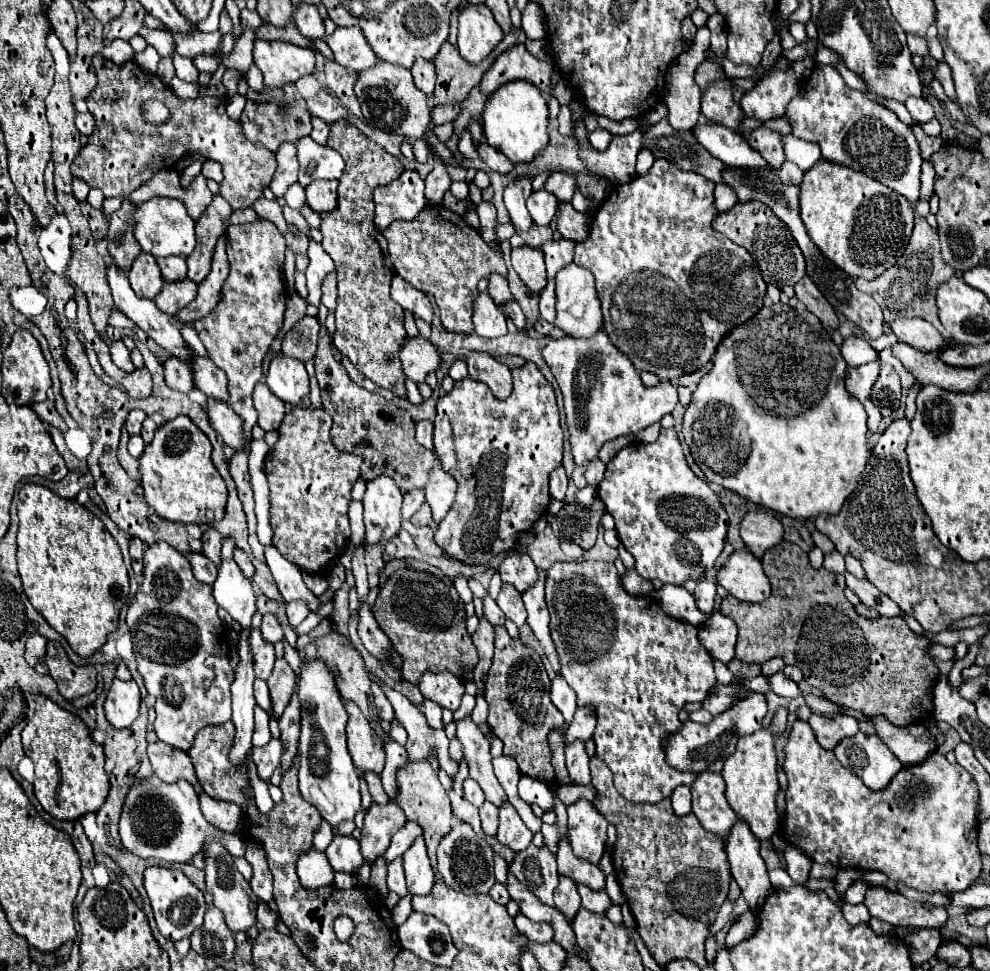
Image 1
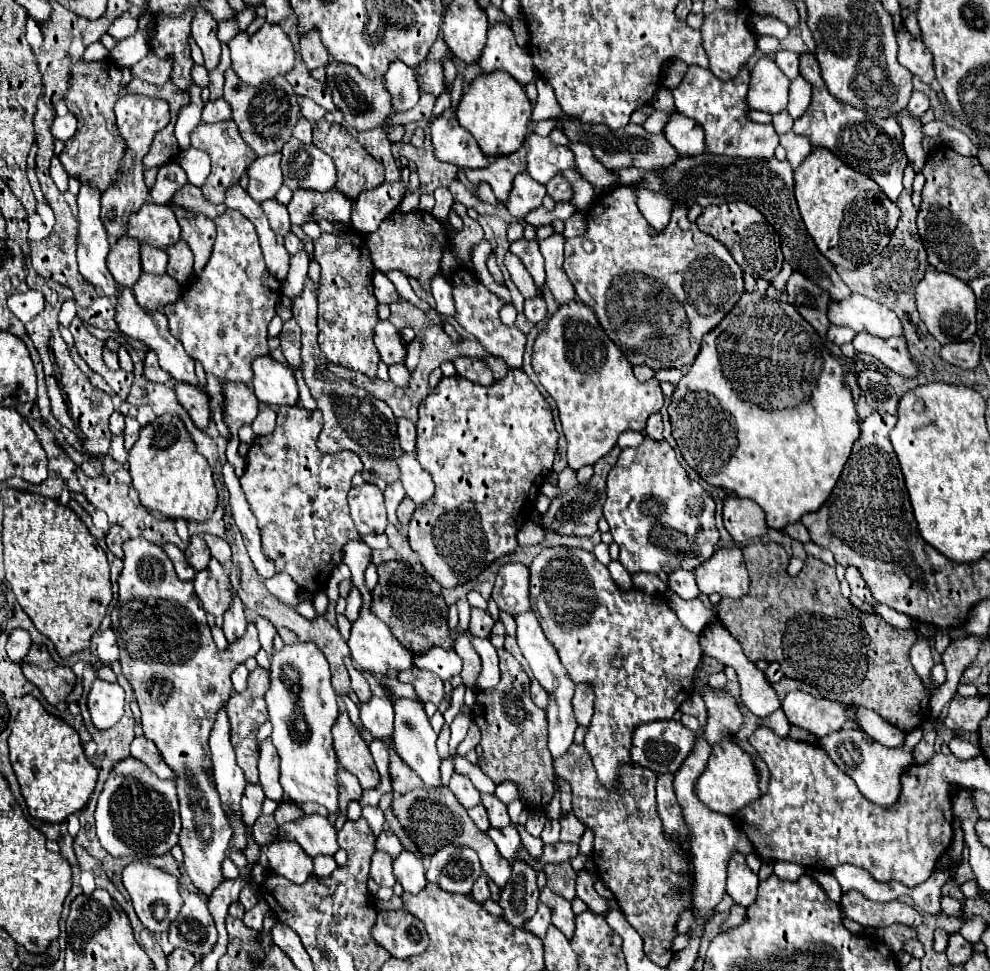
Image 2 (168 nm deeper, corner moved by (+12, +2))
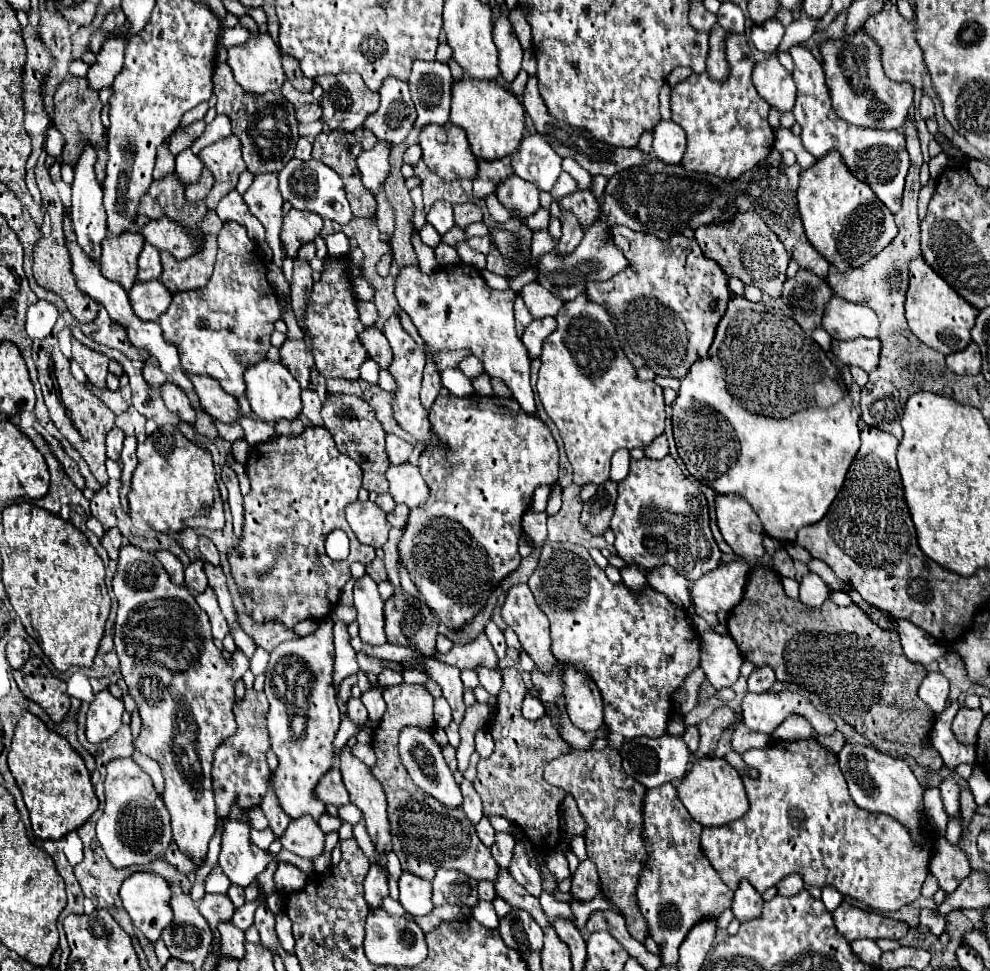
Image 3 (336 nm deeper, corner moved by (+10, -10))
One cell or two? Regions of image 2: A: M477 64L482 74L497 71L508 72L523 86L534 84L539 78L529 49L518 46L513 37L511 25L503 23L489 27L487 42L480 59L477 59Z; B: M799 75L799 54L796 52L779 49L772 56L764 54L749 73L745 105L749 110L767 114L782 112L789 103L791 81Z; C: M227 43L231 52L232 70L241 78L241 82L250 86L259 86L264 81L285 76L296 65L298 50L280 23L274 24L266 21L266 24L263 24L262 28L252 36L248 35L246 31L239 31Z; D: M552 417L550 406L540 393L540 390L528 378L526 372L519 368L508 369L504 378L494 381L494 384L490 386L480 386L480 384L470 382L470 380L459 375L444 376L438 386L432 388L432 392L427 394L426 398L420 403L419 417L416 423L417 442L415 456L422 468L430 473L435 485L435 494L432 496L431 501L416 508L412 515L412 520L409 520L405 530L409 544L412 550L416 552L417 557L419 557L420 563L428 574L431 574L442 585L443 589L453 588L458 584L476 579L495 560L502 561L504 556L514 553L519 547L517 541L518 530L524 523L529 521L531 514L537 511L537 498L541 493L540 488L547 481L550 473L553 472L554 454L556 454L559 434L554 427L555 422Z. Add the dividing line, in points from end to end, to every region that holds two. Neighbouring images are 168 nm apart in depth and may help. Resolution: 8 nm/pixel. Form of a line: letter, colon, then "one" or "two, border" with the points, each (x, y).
A: one
B: two, border (772, 56), (775, 65), (790, 81)
C: one
D: one

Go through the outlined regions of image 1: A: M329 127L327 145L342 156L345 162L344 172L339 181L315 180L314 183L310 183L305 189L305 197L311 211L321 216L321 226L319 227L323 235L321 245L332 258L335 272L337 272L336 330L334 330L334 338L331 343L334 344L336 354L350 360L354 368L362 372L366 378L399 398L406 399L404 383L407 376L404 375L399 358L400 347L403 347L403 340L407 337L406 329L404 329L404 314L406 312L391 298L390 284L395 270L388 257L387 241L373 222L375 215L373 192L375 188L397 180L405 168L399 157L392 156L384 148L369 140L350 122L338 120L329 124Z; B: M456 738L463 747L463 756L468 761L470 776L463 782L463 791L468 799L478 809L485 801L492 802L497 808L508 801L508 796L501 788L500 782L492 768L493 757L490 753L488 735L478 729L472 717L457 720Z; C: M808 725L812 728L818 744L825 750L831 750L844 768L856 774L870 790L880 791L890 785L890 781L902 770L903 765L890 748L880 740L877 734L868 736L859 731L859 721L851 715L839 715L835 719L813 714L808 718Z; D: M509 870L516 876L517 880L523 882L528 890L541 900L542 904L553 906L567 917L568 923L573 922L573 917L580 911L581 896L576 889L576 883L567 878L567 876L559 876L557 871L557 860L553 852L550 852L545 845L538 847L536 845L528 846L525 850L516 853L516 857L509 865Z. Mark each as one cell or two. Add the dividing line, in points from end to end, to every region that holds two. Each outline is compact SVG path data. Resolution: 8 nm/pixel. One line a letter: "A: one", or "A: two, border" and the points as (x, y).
A: two, border (339, 181), (336, 206), (330, 211), (319, 213)
B: two, border (469, 777), (479, 785), (486, 800)
C: two, border (858, 730), (850, 737), (842, 739), (833, 748), (833, 751)
D: two, border (559, 876), (557, 885), (552, 892), (554, 906)

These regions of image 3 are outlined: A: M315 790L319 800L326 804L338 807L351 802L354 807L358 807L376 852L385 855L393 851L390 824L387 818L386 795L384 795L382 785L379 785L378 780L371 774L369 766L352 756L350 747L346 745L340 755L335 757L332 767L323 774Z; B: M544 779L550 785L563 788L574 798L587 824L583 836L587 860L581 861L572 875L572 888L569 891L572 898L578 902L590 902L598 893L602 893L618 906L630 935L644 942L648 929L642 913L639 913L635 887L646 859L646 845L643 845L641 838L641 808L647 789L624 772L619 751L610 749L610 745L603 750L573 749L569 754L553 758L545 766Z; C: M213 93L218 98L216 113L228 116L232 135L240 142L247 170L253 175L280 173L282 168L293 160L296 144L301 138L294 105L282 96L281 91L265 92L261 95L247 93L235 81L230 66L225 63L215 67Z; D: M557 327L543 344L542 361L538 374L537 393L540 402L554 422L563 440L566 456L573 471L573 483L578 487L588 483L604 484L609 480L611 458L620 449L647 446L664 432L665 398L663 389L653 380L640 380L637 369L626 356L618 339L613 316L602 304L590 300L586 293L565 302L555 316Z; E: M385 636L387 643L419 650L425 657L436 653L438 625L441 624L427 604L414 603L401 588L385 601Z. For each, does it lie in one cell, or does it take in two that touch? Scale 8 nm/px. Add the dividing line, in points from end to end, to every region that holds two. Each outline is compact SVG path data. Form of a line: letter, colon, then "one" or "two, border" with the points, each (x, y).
A: two, border (338, 756), (342, 784), (350, 801)
B: two, border (587, 859), (594, 865), (601, 892)
C: one
D: one
E: one

